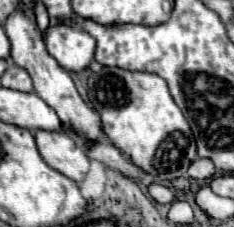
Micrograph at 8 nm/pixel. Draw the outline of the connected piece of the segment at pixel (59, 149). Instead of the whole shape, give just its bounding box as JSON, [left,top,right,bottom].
[34,130,90,182]

